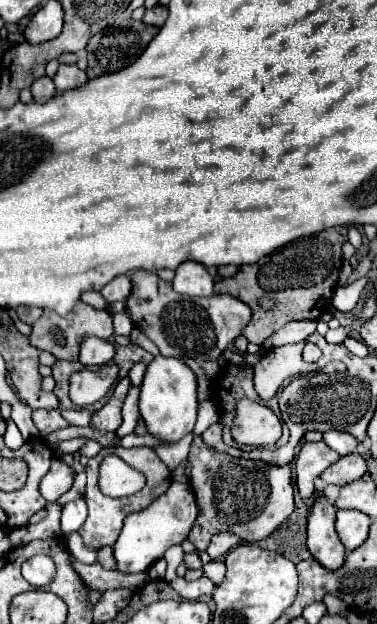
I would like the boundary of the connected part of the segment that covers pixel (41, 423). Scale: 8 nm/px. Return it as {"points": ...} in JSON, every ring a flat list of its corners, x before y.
{"points":[[61,407,51,409,51,411,35,409,35,411,33,411,33,423,35,423,35,427,39,429,41,437,47,437,47,435,51,435,51,433,57,431,57,429,69,427,69,421,61,415]]}

